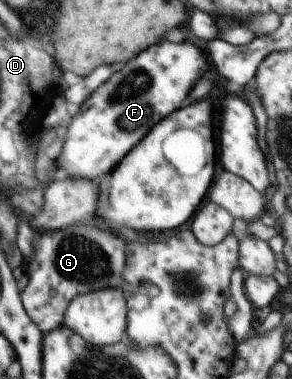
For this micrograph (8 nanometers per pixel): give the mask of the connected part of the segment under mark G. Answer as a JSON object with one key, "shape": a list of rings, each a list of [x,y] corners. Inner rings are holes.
{"shape":[[[84,223],[73,224],[63,230],[47,230],[47,232],[38,233],[33,250],[35,250],[33,257],[25,260],[28,283],[20,295],[25,312],[42,333],[49,333],[63,324],[70,302],[81,293],[106,288],[121,288],[123,268],[126,268],[125,242],[121,240],[121,236],[119,238],[113,236],[111,231],[99,230],[95,226],[87,226]]]}

